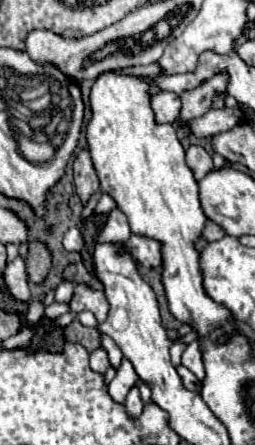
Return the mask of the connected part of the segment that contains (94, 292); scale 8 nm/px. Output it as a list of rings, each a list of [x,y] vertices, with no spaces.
[[[76,285],[74,287],[74,297],[70,301],[70,307],[72,307],[72,313],[78,313],[78,311],[92,311],[98,319],[98,323],[102,323],[108,315],[108,301],[106,301],[106,295],[104,291],[98,291],[98,289],[92,289],[88,285]]]

